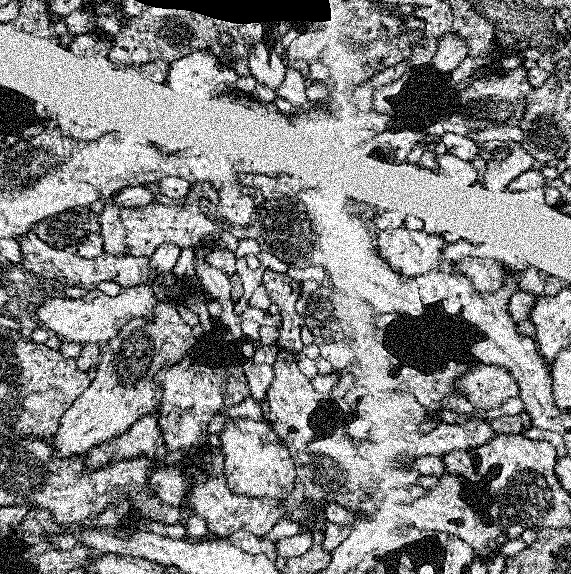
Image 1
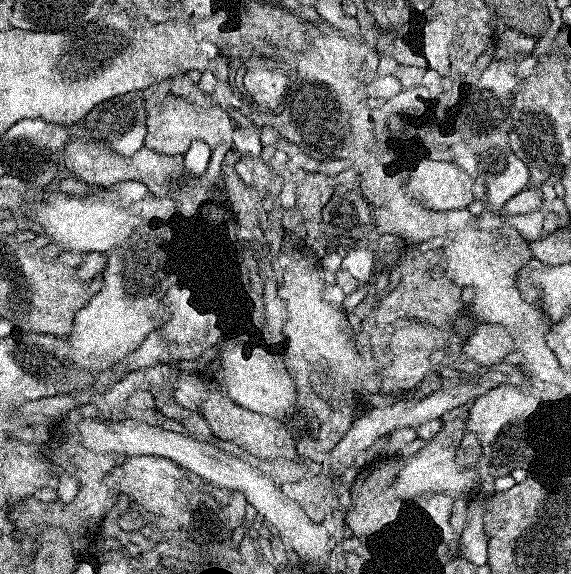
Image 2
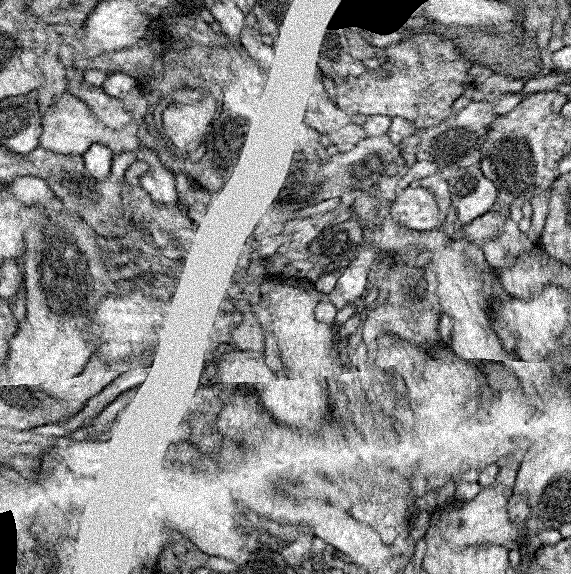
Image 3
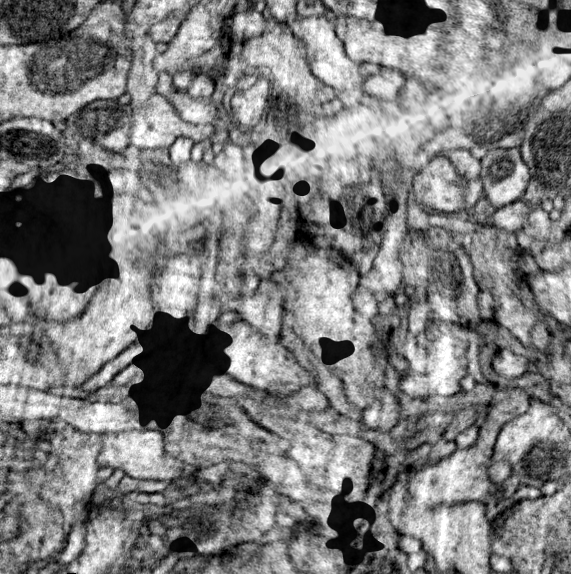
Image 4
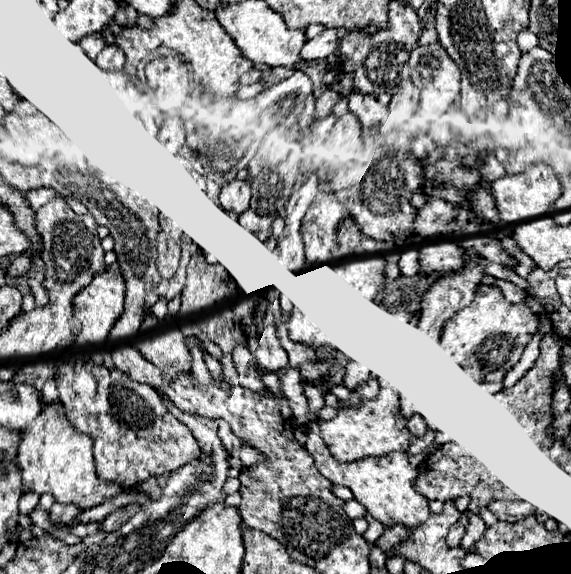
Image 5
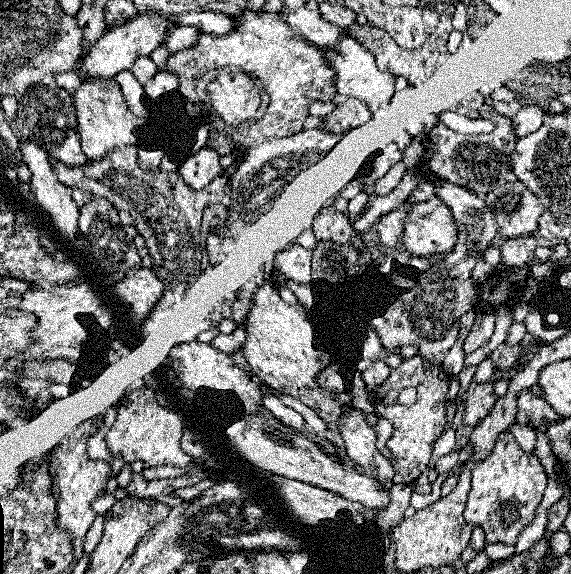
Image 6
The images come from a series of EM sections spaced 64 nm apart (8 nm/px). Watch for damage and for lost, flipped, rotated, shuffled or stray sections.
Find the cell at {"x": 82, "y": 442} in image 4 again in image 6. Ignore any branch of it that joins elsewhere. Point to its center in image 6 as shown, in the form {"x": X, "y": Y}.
{"x": 78, "y": 486}

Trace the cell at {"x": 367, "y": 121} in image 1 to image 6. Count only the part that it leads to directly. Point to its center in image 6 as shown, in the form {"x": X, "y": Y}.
{"x": 419, "y": 124}

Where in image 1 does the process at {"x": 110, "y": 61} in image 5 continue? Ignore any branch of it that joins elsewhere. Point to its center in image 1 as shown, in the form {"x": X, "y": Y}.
{"x": 175, "y": 187}

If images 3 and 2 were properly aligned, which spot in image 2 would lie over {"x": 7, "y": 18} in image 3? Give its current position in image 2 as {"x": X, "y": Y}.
{"x": 120, "y": 16}

